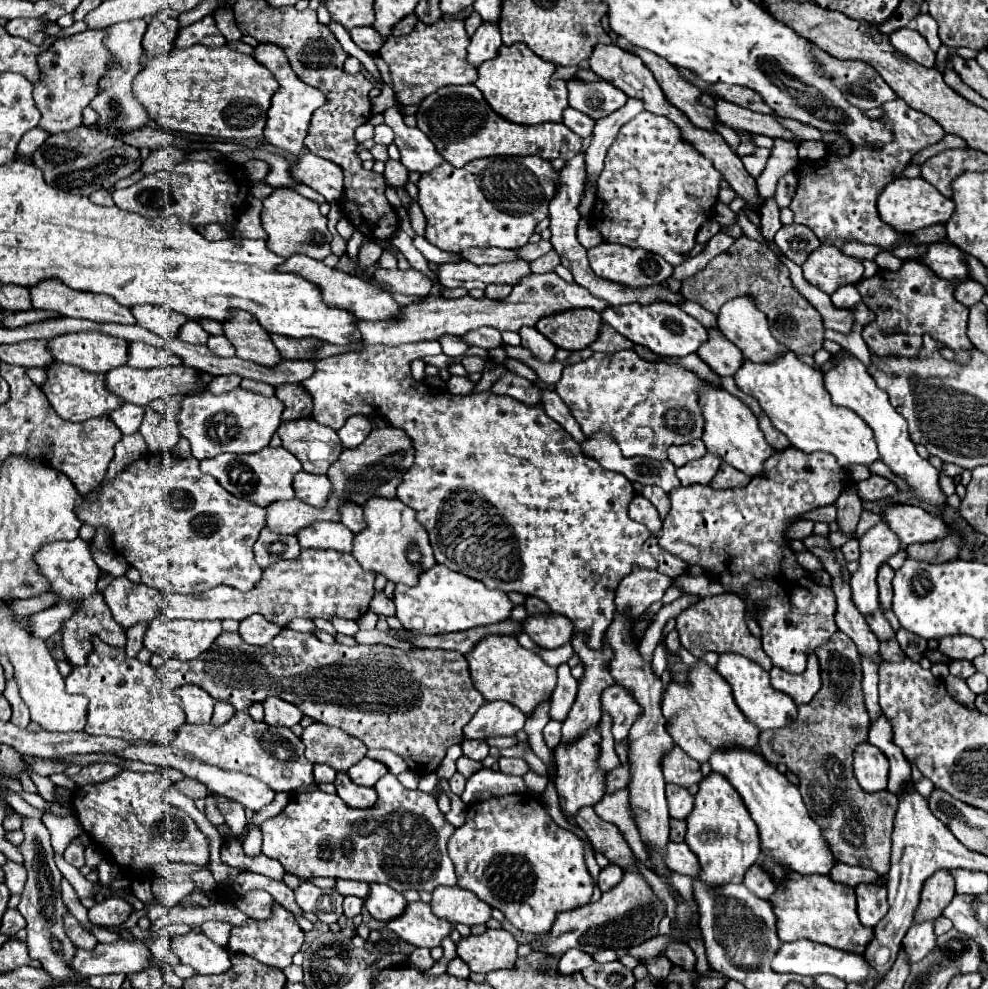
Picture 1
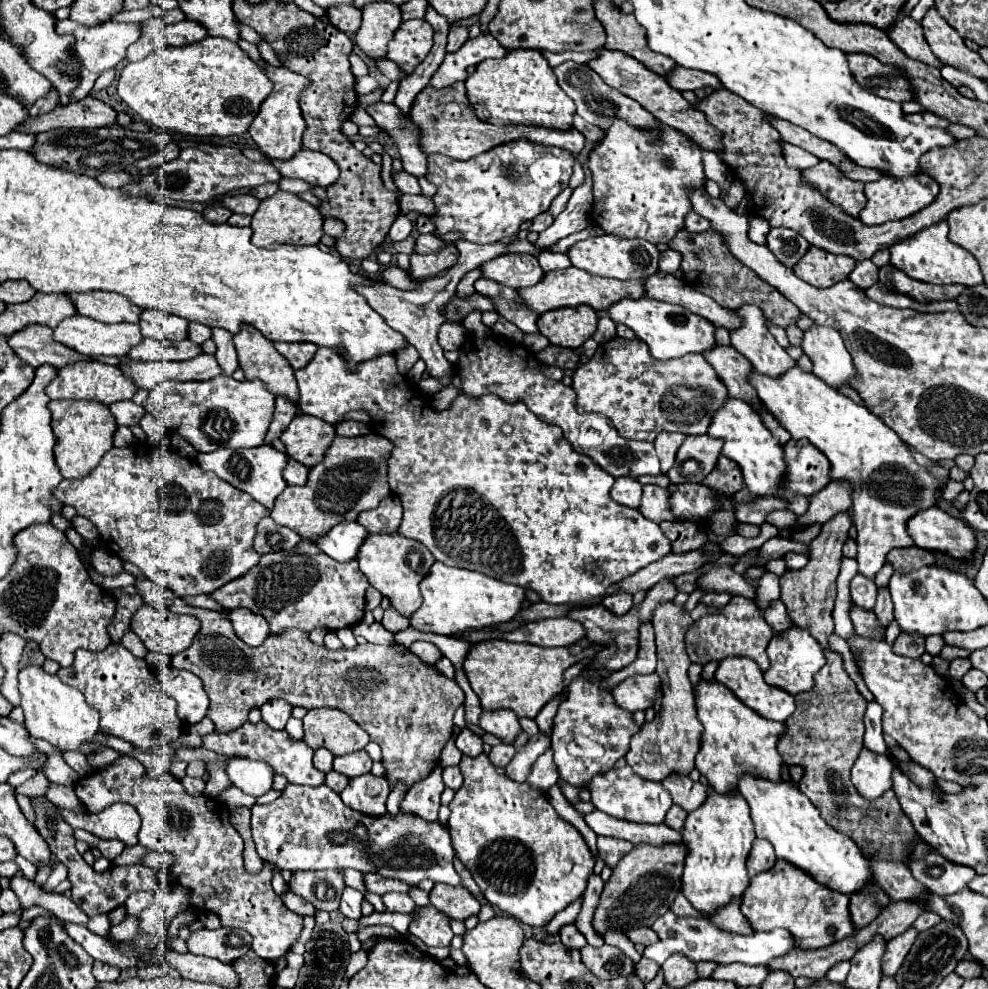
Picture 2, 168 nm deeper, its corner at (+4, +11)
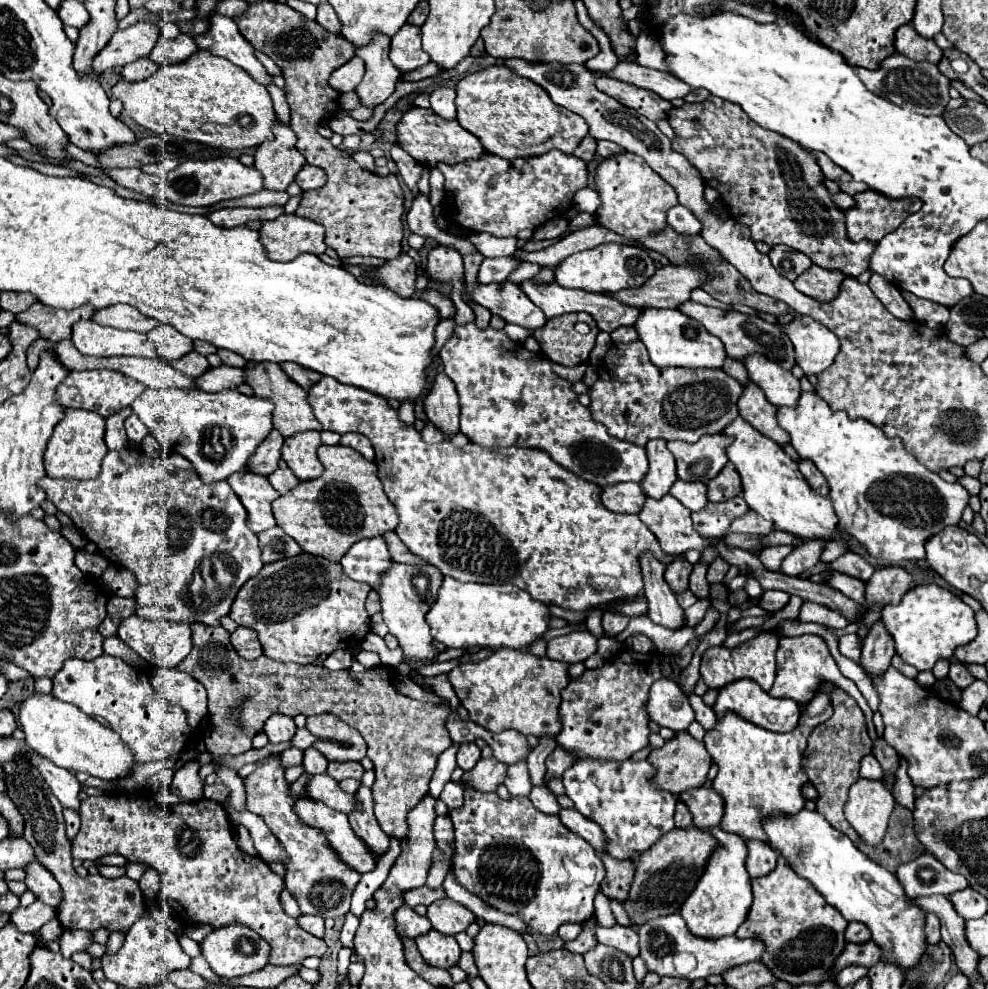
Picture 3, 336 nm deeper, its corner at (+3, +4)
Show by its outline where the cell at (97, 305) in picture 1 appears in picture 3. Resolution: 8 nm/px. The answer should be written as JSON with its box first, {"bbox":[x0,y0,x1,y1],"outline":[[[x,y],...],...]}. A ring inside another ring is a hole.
{"bbox":[92,305,160,333],"outline":[[[112,305],[112,307],[100,309],[92,317],[92,321],[100,323],[100,325],[116,327],[116,329],[132,329],[132,331],[142,331],[142,333],[148,333],[160,325],[156,319],[142,315],[140,311],[136,311],[130,305]]]}

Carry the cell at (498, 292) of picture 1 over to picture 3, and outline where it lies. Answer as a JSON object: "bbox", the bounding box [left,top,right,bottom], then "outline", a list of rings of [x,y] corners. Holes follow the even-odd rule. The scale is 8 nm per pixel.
{"bbox":[472,281,546,331],"outline":[[[510,281],[478,285],[472,291],[472,299],[490,309],[490,313],[500,315],[506,323],[514,323],[532,331],[546,323],[546,315],[526,297],[518,285]]]}

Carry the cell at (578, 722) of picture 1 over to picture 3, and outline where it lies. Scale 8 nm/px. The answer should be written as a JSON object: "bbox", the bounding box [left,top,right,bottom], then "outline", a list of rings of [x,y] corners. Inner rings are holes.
{"bbox":[666,555,692,593],"outline":[[[676,555],[668,563],[668,567],[666,567],[666,583],[672,587],[674,593],[682,593],[684,589],[688,589],[690,571],[692,571],[692,565],[682,555]]]}

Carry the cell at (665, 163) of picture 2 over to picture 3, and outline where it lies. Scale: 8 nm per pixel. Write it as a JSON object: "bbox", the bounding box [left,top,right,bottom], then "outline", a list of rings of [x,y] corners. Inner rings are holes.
{"bbox":[596,153,678,239],"outline":[[[632,153],[604,159],[596,171],[596,187],[602,199],[602,207],[596,211],[598,223],[628,239],[640,239],[662,231],[666,227],[666,211],[678,203],[676,191]]]}

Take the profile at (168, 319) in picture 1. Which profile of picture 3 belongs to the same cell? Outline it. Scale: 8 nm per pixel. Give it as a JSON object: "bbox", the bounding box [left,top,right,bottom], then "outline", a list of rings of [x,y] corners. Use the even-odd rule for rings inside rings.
{"bbox":[146,325,192,363],"outline":[[[158,325],[146,337],[154,345],[158,357],[166,363],[172,363],[192,351],[192,339],[178,333],[172,325]]]}

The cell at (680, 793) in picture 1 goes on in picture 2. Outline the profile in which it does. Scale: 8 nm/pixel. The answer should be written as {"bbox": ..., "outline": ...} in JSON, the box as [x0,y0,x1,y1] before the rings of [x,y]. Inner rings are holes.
{"bbox":[661,774,707,812],"outline":[[[671,774],[661,784],[671,794],[673,804],[681,806],[685,812],[699,808],[707,798],[707,786],[703,786],[701,782],[693,782],[689,776]]]}

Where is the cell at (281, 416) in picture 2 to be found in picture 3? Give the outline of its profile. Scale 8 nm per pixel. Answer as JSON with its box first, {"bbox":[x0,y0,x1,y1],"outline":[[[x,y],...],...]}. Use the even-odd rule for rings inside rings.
{"bbox":[246,429,284,475],"outline":[[[272,429],[270,435],[258,445],[256,453],[252,453],[252,457],[248,457],[246,469],[250,473],[256,471],[256,475],[270,475],[278,469],[278,461],[280,461],[280,447],[284,443],[284,437]]]}

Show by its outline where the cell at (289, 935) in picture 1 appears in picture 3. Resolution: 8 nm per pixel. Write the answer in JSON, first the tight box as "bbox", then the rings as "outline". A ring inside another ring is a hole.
{"bbox":[72,793,326,965],"outline":[[[148,793],[131,795],[96,795],[101,796],[101,801],[96,797],[88,797],[82,801],[80,817],[82,825],[72,845],[72,857],[82,861],[96,861],[100,857],[118,853],[124,855],[128,861],[142,861],[146,865],[152,865],[160,875],[162,895],[172,905],[172,909],[188,923],[206,923],[214,929],[240,923],[250,929],[254,929],[260,937],[264,937],[270,947],[270,963],[274,965],[294,965],[302,963],[306,957],[322,957],[326,953],[324,939],[316,939],[304,929],[300,929],[298,921],[284,913],[280,905],[280,893],[284,891],[284,879],[270,871],[270,867],[264,861],[258,863],[258,859],[246,855],[240,851],[234,839],[234,825],[230,823],[224,807],[216,801],[200,799],[194,803],[178,803],[168,813],[162,805],[154,801],[153,795]]]}

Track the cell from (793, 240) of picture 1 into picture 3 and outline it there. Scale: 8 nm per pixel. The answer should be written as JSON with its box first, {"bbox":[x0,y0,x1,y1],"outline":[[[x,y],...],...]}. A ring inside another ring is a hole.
{"bbox":[768,245,812,281],"outline":[[[776,245],[774,249],[770,249],[768,257],[770,257],[772,267],[790,281],[794,281],[812,265],[812,261],[804,253],[794,251],[792,247],[784,247],[784,245]]]}

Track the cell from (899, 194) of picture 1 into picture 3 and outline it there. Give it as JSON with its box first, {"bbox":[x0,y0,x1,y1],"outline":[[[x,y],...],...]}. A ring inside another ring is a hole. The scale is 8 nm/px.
{"bbox":[846,189,908,243],"outline":[[[870,189],[858,193],[854,201],[856,205],[846,211],[846,233],[850,241],[866,239],[876,243],[908,217],[908,211],[896,213],[888,197]]]}

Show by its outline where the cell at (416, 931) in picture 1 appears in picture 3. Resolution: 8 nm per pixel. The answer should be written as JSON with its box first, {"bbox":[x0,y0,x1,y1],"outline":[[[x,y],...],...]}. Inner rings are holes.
{"bbox":[416,931,462,969],"outline":[[[430,931],[422,937],[418,937],[416,943],[418,943],[418,949],[420,949],[424,961],[432,967],[450,969],[450,967],[458,965],[458,961],[460,961],[462,951],[454,937],[446,937],[436,931]]]}

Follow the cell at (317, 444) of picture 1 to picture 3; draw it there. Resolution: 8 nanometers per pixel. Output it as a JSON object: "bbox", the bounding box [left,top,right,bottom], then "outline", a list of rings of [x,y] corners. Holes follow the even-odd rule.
{"bbox":[282,431,322,481],"outline":[[[304,431],[288,437],[282,445],[282,459],[292,469],[292,473],[300,481],[316,479],[322,475],[322,463],[316,457],[320,447],[320,433],[318,431]]]}

